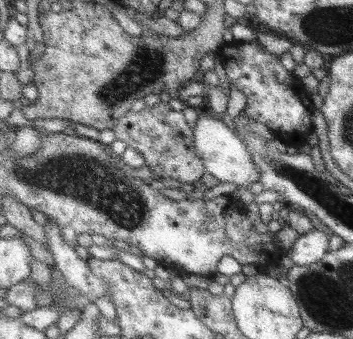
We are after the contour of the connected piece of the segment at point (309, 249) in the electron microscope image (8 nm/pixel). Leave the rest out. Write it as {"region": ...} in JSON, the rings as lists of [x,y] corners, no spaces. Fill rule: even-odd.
{"region":[[[313,228],[309,233],[300,235],[291,249],[287,250],[285,262],[299,267],[311,266],[330,250],[330,236]]]}

